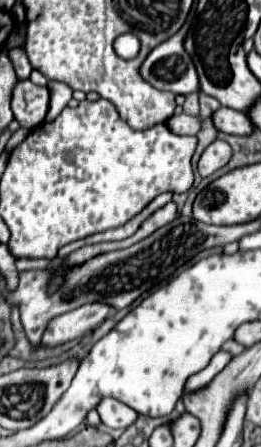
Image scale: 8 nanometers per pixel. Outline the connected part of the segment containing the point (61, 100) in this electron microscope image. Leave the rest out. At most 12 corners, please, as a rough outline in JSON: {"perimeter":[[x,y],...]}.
{"perimeter":[[51,80],[47,120],[69,104],[73,90],[63,82]]}

